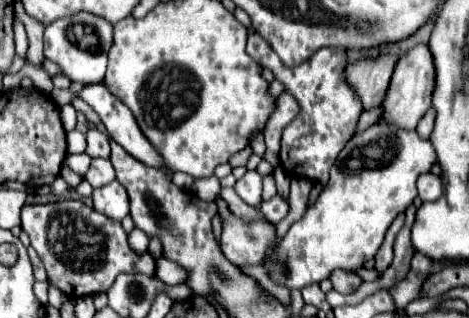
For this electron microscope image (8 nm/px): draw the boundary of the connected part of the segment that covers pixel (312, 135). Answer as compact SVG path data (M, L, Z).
M253 32L247 42L247 54L253 60L261 62L263 68L273 70L275 80L283 82L285 90L291 92L301 106L299 116L283 130L281 152L279 152L281 168L289 176L297 176L297 178L303 176L325 186L329 180L329 168L337 160L343 146L355 136L357 122L363 112L361 98L357 96L355 88L347 82L345 50L335 46L325 46L317 50L317 54L313 54L313 58L305 60L303 64L285 66L281 58L261 38L261 34Z

